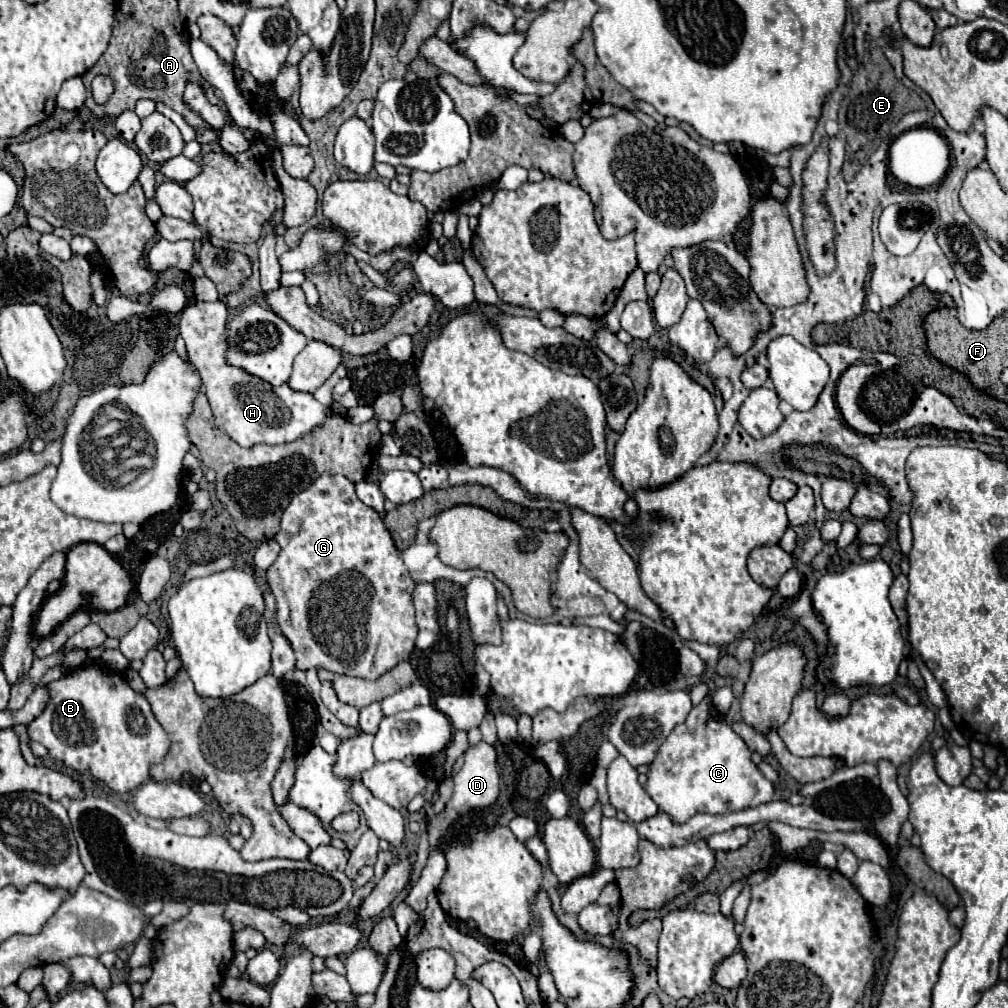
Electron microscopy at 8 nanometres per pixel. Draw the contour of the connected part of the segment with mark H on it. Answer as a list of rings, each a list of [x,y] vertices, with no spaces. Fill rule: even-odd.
[[[196,301],[186,305],[180,315],[180,335],[186,341],[190,361],[200,371],[216,423],[238,445],[288,443],[322,425],[326,411],[310,393],[296,393],[290,385],[268,385],[268,381],[260,381],[260,377],[252,377],[244,369],[236,369],[236,365],[224,361],[224,353],[228,351],[228,309],[224,301]]]

